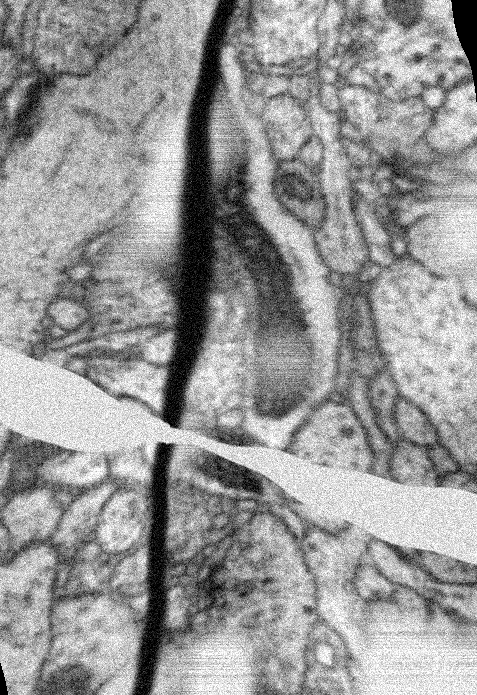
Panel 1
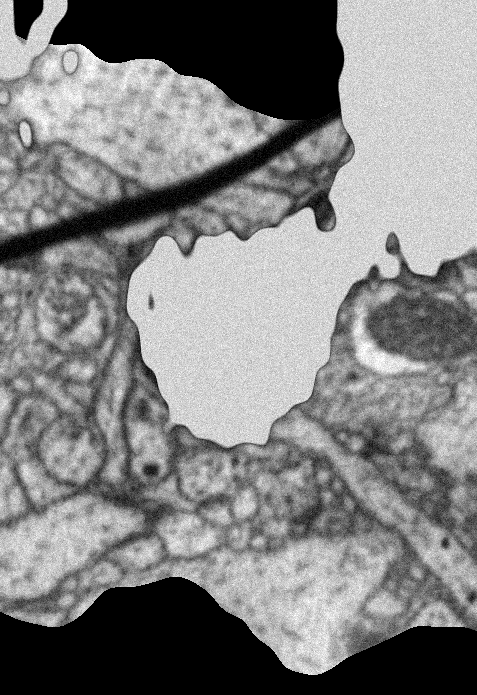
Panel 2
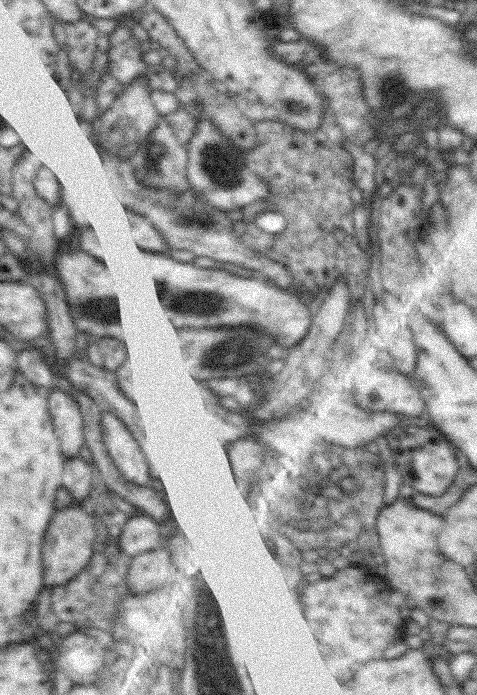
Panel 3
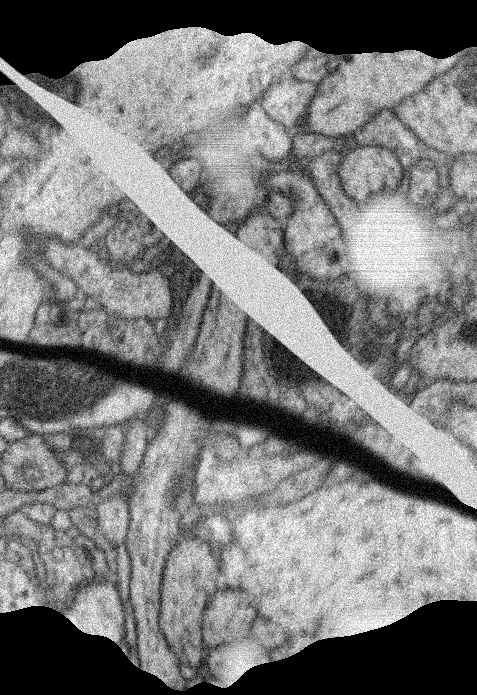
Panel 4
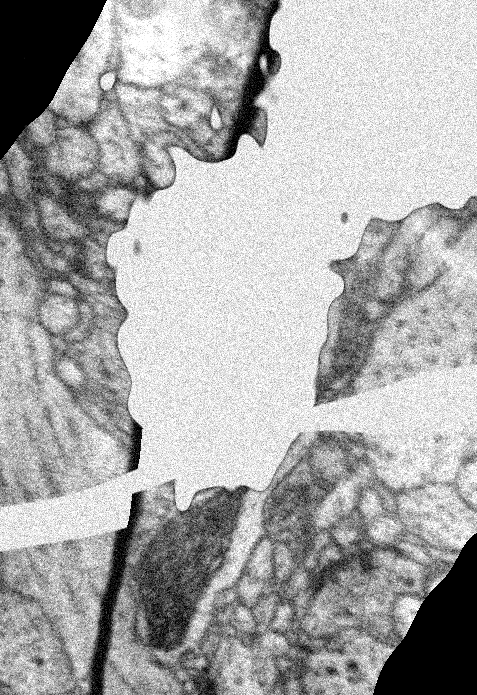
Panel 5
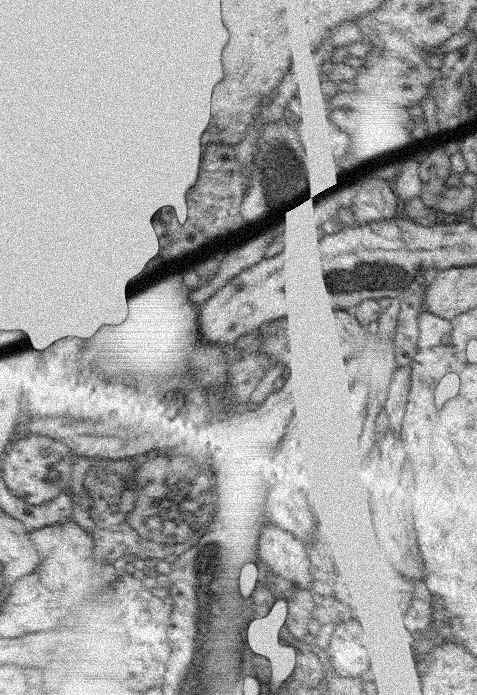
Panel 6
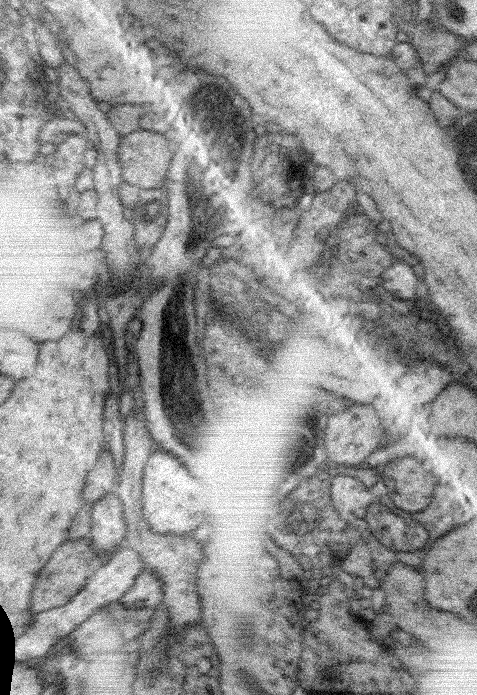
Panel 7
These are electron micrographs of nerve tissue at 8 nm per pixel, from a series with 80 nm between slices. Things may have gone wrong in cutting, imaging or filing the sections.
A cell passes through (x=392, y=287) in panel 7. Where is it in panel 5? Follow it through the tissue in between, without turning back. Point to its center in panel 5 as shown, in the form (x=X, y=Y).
(x=56, y=311)

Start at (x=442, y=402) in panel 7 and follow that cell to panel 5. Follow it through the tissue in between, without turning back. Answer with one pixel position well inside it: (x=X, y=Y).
(x=72, y=153)

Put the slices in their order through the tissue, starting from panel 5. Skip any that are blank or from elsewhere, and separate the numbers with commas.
5, 1, 7, 4, 2, 6, 3

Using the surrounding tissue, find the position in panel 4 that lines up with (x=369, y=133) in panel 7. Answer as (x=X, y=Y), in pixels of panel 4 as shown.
(x=37, y=242)

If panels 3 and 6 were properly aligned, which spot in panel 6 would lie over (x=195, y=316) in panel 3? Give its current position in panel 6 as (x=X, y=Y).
(x=338, y=292)

